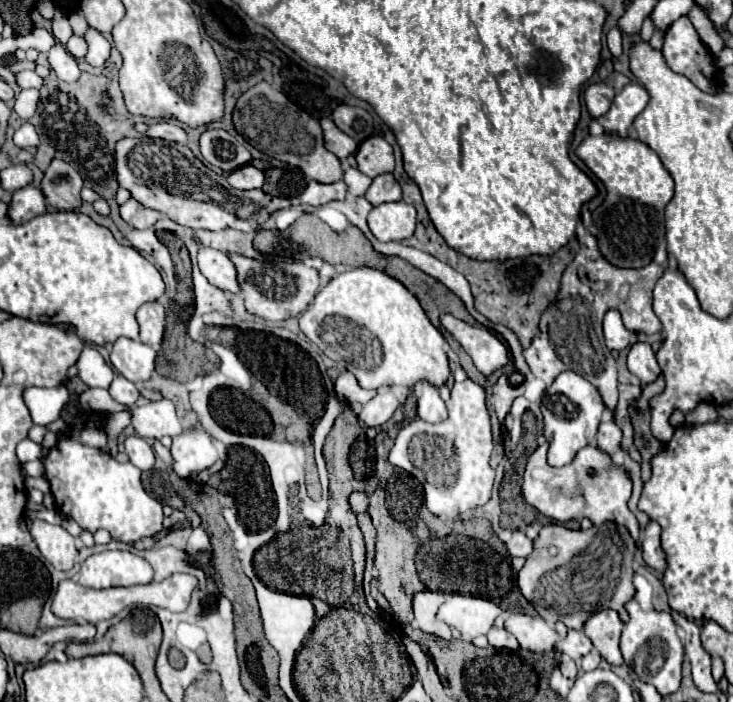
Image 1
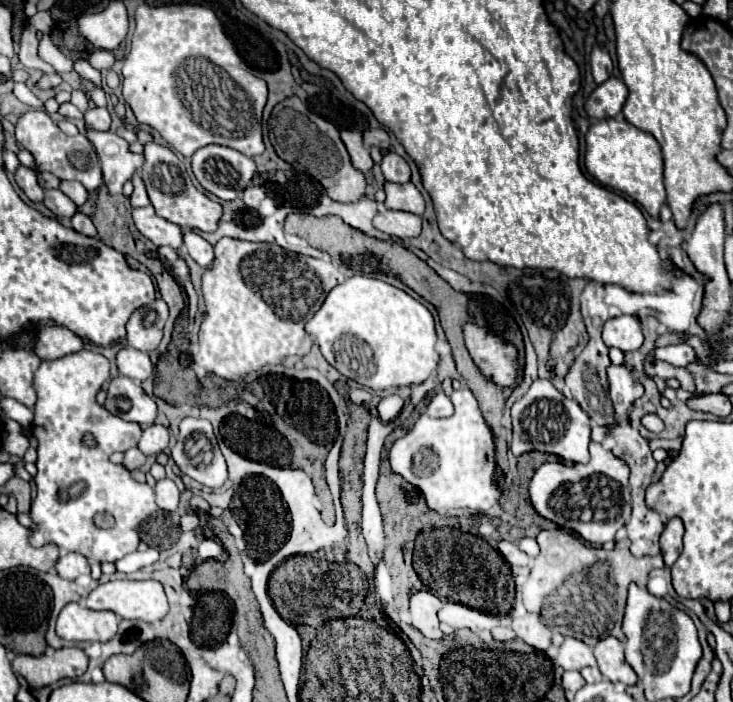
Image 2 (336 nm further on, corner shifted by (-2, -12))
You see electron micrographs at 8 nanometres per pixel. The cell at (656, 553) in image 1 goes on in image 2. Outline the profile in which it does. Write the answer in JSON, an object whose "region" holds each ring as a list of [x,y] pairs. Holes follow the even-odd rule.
{"region":[[[679,516],[671,518],[665,526],[665,532],[661,534],[661,550],[663,550],[663,558],[665,564],[671,568],[673,562],[679,558],[681,548],[683,548],[683,534],[685,534],[685,526],[683,520]]]}

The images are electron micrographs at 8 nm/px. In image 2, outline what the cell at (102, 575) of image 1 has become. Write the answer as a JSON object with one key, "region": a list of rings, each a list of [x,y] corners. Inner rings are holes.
{"region":[[[115,580],[115,582],[99,584],[87,596],[85,606],[91,608],[91,610],[111,610],[111,612],[115,612],[121,618],[127,618],[127,620],[143,620],[143,622],[157,622],[169,610],[165,590],[155,580],[143,580],[143,582],[135,582],[135,580]]]}

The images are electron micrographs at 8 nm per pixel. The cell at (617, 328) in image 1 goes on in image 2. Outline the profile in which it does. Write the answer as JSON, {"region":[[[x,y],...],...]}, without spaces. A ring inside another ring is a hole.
{"region":[[[627,314],[611,318],[603,326],[603,340],[609,348],[615,346],[623,352],[637,350],[643,344],[641,324],[635,316],[627,316]]]}

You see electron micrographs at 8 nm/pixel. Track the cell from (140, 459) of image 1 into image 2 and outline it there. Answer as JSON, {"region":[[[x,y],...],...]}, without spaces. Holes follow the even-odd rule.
{"region":[[[165,478],[159,480],[155,486],[155,494],[157,494],[157,506],[163,512],[177,512],[177,504],[179,504],[179,488],[175,486],[173,480]]]}

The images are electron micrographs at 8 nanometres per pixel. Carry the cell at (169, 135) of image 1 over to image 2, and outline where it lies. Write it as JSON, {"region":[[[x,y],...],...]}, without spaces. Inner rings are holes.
{"region":[[[85,124],[87,138],[93,142],[105,176],[105,186],[109,194],[121,194],[123,184],[131,180],[133,172],[143,166],[143,154],[129,152],[129,144],[119,138],[115,132],[99,132],[93,126]]]}

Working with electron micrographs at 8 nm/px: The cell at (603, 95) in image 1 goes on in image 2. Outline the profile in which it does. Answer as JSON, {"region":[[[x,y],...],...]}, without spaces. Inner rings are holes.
{"region":[[[593,46],[593,52],[591,52],[591,70],[593,70],[593,78],[597,84],[605,82],[609,76],[611,76],[611,56],[607,52],[607,48],[603,46]]]}

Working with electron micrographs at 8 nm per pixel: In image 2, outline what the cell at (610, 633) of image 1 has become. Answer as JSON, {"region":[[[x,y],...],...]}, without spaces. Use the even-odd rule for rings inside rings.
{"region":[[[607,636],[605,640],[599,640],[599,644],[595,646],[595,658],[599,664],[601,674],[611,680],[611,682],[621,682],[625,686],[633,686],[637,684],[637,674],[635,670],[625,662],[625,654],[623,654],[623,644],[613,638]]]}

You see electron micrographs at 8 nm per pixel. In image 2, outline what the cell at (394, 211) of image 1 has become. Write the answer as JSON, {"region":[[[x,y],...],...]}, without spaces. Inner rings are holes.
{"region":[[[378,204],[377,216],[373,220],[373,226],[391,238],[415,238],[421,232],[421,216],[403,212],[403,210],[389,210],[384,204]]]}

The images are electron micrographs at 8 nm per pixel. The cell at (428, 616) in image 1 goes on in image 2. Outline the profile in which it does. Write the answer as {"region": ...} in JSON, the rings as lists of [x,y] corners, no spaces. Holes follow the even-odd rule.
{"region":[[[415,592],[411,596],[411,624],[421,630],[427,638],[443,638],[443,632],[439,630],[437,610],[441,608],[441,600],[431,592]]]}

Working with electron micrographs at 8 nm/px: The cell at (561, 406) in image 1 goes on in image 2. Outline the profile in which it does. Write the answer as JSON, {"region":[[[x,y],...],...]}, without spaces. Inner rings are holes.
{"region":[[[535,380],[527,394],[511,406],[513,418],[513,442],[511,450],[515,456],[525,452],[547,452],[567,462],[589,462],[589,416],[573,398],[565,398],[549,380]]]}

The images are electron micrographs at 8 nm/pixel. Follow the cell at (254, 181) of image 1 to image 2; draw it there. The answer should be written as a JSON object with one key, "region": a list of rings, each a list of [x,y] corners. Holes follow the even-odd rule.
{"region":[[[247,186],[245,192],[243,192],[243,202],[249,206],[249,208],[259,208],[261,200],[265,198],[266,190],[263,186]]]}

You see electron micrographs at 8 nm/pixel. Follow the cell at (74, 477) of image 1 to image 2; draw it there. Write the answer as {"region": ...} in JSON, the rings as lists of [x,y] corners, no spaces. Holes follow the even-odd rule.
{"region":[[[81,350],[81,352],[69,354],[69,356],[63,356],[63,358],[57,358],[57,360],[41,362],[41,366],[37,368],[37,372],[35,372],[35,376],[33,376],[33,386],[35,386],[35,390],[37,390],[35,428],[33,428],[33,434],[35,434],[37,442],[39,442],[39,448],[37,448],[37,452],[39,452],[37,470],[39,470],[39,472],[37,472],[37,478],[35,478],[37,496],[35,496],[35,500],[33,500],[33,504],[31,504],[31,512],[29,512],[29,514],[31,514],[31,520],[35,522],[35,528],[33,528],[31,534],[29,534],[29,544],[35,546],[35,548],[45,546],[45,544],[55,544],[55,546],[57,546],[59,550],[63,550],[63,552],[79,552],[79,554],[83,554],[85,558],[95,560],[95,562],[117,562],[117,560],[121,560],[123,556],[127,556],[127,554],[131,554],[131,552],[137,550],[137,546],[139,546],[141,540],[139,540],[139,536],[137,536],[137,532],[135,532],[135,526],[137,526],[139,522],[143,522],[147,516],[151,516],[151,514],[157,510],[157,504],[155,504],[155,490],[153,490],[149,484],[139,484],[137,480],[131,478],[131,474],[129,474],[129,470],[127,470],[125,466],[111,464],[111,460],[109,460],[109,456],[111,456],[113,452],[121,452],[121,450],[131,448],[131,446],[133,446],[133,444],[131,444],[131,442],[133,442],[133,436],[135,436],[137,442],[139,442],[139,438],[141,438],[141,426],[139,426],[139,424],[133,424],[133,422],[127,422],[127,420],[121,420],[121,418],[117,418],[117,416],[105,412],[105,408],[99,406],[99,404],[95,402],[95,396],[97,396],[101,384],[103,384],[107,378],[109,378],[109,360],[107,360],[105,356],[101,356],[101,354],[97,354],[97,352],[91,352],[91,350]],[[85,432],[91,432],[91,434],[95,436],[97,448],[87,448],[87,446],[81,442]],[[99,512],[109,512],[109,514],[113,514],[115,526],[113,526],[113,528],[107,528],[107,530],[97,528],[95,522],[93,522],[93,518],[95,518],[95,514],[99,514]]]}

